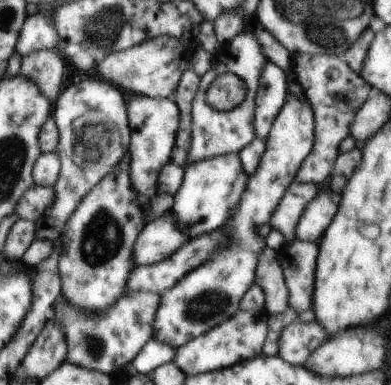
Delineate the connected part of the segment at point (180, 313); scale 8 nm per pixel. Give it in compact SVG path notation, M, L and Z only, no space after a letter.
M288 97L281 109L279 115L275 119L269 135L267 135L265 153L259 161L259 167L253 175L247 175L247 187L245 187L245 193L239 201L239 209L235 211L233 219L227 223L227 227L231 229L231 241L227 243L227 247L223 247L219 253L217 253L217 261L215 261L215 255L209 259L209 263L205 261L201 267L197 267L195 271L191 271L189 275L185 275L174 287L167 289L165 293L161 294L161 305L159 305L159 311L155 317L154 333L153 337L171 345L176 351L179 347L186 345L189 341L196 339L207 333L212 328L217 327L221 323L231 319L237 311L240 310L239 305L243 295L251 288L251 285L255 284L255 271L257 271L257 257L259 253L267 247L265 241L259 237L258 227L263 223L269 223L271 215L275 213L279 201L283 198L285 191L294 182L299 167L303 164L303 161L307 158L307 155L311 153L313 148L313 135L314 133L314 115L313 109L310 107L308 101L299 101L295 97Z

